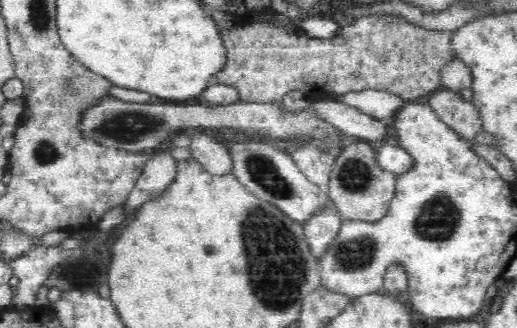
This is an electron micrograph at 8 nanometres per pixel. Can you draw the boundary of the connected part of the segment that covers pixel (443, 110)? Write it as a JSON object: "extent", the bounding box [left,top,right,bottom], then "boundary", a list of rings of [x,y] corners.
{"extent":[428,91,481,142],"boundary":[[[441,91],[432,95],[428,105],[437,115],[437,121],[461,139],[475,142],[475,135],[481,132],[481,121],[471,103],[458,98],[453,91]]]}

